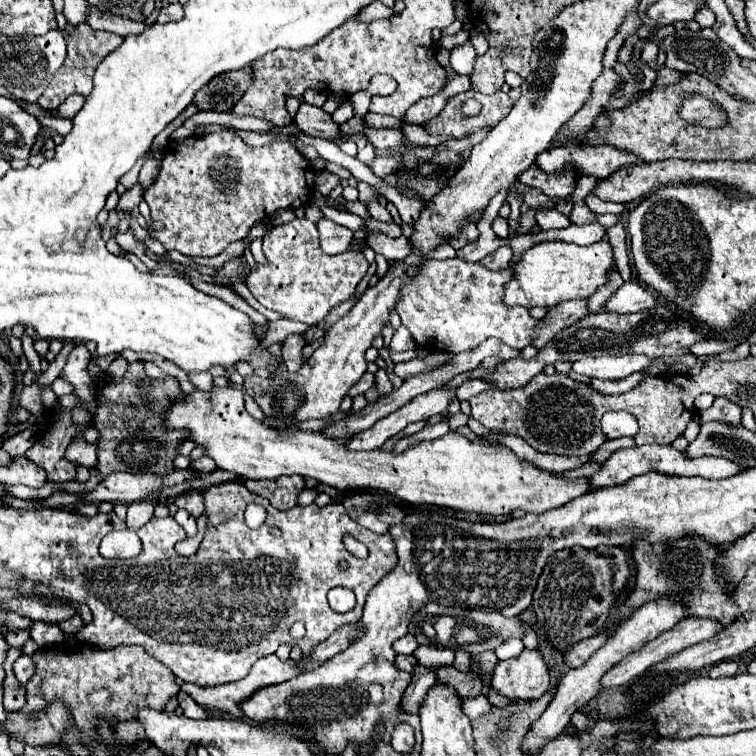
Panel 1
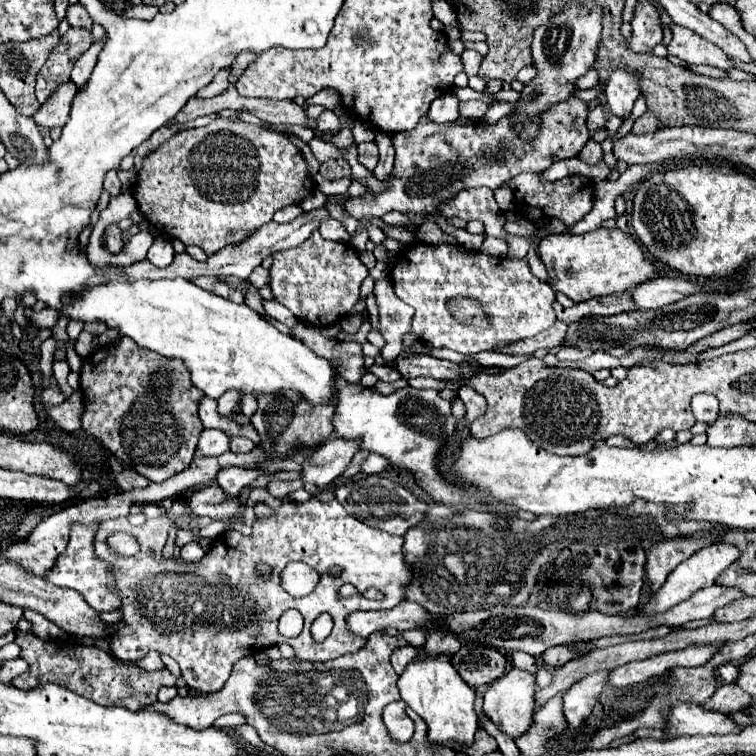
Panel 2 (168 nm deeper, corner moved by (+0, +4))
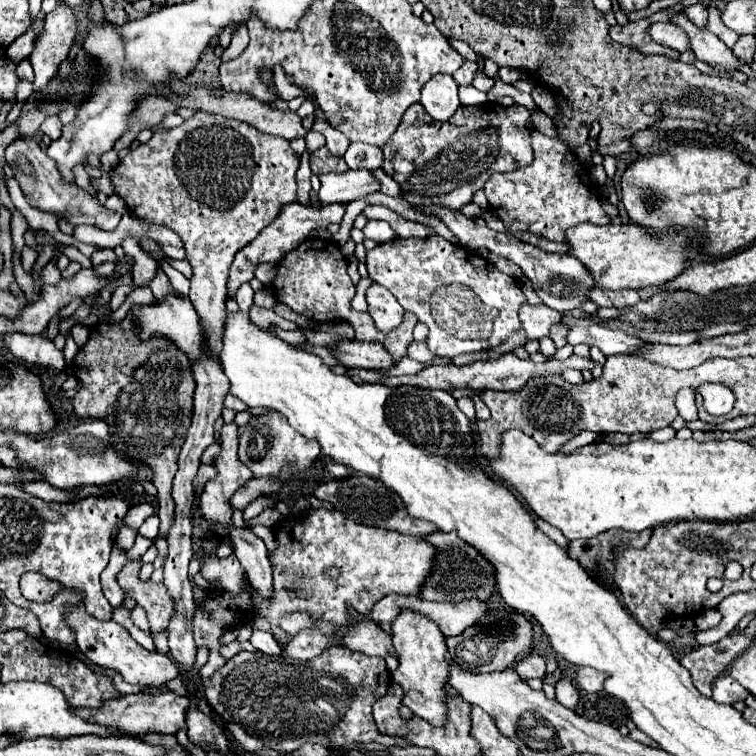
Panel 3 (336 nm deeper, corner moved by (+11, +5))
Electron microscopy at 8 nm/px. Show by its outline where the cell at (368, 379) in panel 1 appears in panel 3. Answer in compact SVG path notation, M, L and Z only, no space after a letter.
M372 283L366 291L366 301L368 301L368 313L380 333L390 333L402 323L404 309L386 287Z

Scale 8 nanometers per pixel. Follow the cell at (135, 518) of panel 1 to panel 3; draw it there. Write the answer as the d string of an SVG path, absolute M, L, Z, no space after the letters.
M154 513L152 517L148 517L148 519L140 525L138 535L146 537L146 539L156 539L156 535L158 535L158 515L156 515L156 513Z

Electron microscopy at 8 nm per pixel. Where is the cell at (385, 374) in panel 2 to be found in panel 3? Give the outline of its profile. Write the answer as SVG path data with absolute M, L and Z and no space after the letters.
M304 344L297 345L298 349L304 349L304 351L308 351L310 353L314 353L321 357L326 365L330 368L339 365L338 360L335 356L325 347L322 346L305 346Z

